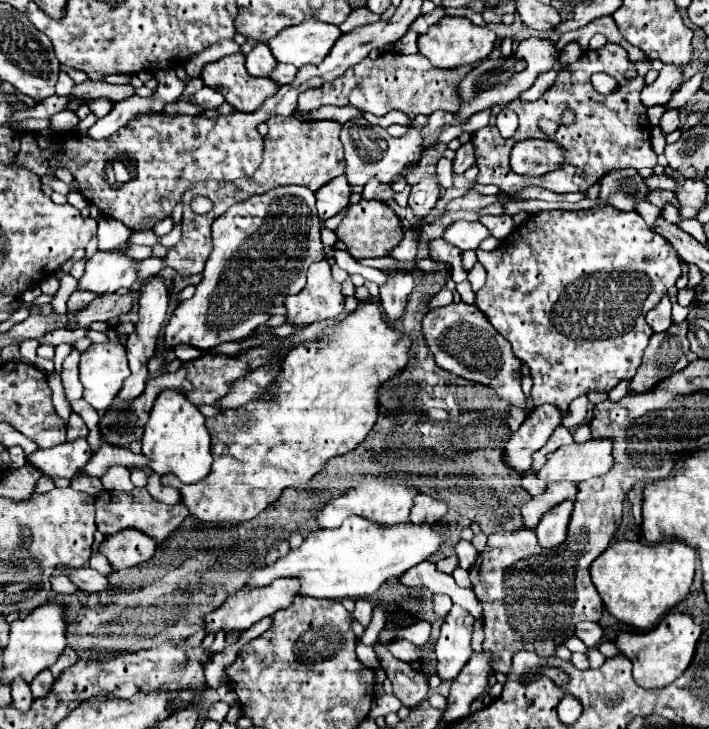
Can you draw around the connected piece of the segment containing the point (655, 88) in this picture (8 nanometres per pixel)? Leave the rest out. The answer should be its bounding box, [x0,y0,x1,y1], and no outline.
[640,64,682,108]

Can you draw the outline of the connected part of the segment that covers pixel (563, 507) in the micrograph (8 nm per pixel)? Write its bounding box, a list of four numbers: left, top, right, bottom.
[534,500,574,548]

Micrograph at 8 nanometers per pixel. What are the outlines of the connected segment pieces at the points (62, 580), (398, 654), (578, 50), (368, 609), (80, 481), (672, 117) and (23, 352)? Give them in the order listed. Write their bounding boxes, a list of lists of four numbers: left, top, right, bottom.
[[52,572,78,594],[388,640,418,662],[560,40,584,64],[352,600,372,626],[72,474,102,496],[660,110,680,136],[20,339,40,364]]

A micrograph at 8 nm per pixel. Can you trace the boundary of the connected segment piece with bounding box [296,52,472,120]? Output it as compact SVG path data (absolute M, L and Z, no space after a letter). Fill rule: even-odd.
M386 52L380 54L376 60L362 60L360 64L348 68L348 72L322 88L302 92L298 98L298 110L296 118L300 114L310 112L314 108L320 108L324 104L332 106L354 106L362 112L372 112L374 116L386 116L392 110L404 112L410 120L414 120L418 114L432 114L436 110L446 110L446 112L456 112L460 108L460 98L458 98L458 82L472 70L472 66L460 66L452 70L442 70L434 68L424 60L424 56L414 54L398 54L398 52Z

